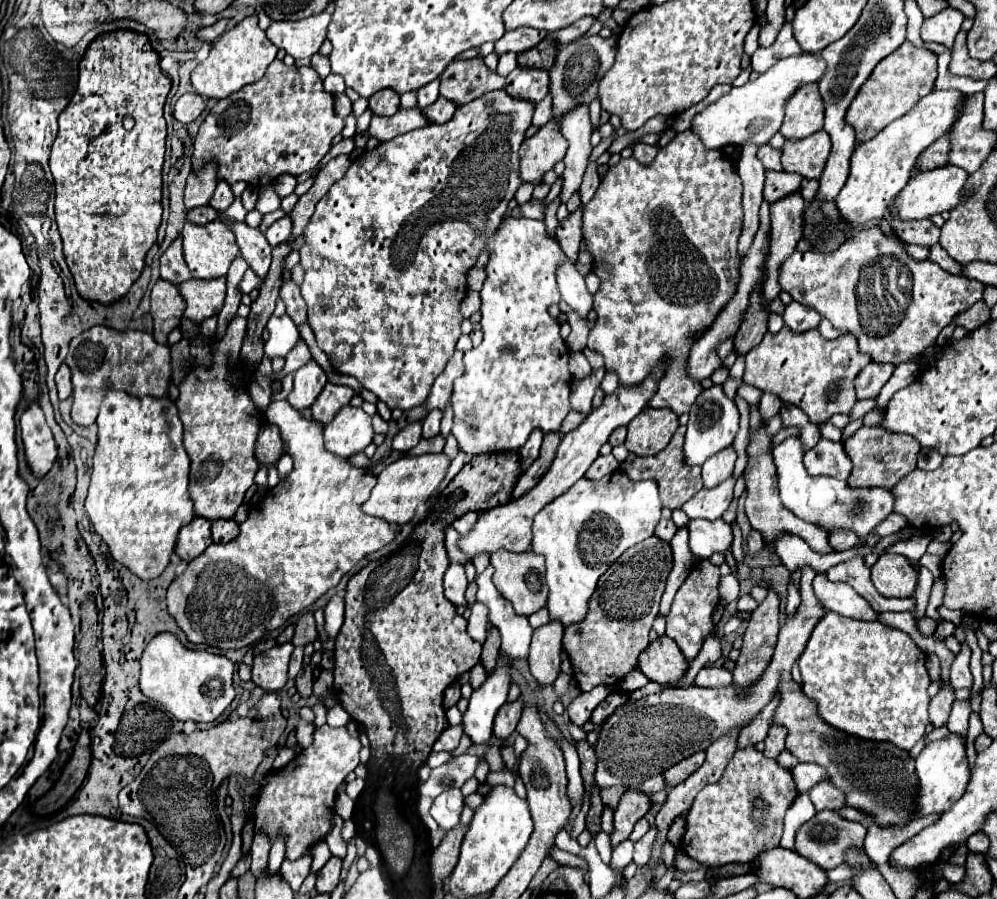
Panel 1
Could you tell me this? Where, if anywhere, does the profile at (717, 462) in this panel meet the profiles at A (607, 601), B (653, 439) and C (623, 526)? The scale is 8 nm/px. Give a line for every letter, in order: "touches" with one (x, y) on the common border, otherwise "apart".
A: apart
B: apart
C: apart

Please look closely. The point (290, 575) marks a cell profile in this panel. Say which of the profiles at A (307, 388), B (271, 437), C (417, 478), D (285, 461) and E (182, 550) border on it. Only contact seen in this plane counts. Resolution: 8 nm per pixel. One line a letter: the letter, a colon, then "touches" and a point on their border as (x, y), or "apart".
A: touches (292, 406)
B: touches (278, 428)
C: touches (371, 514)
D: touches (292, 467)
E: touches (201, 552)

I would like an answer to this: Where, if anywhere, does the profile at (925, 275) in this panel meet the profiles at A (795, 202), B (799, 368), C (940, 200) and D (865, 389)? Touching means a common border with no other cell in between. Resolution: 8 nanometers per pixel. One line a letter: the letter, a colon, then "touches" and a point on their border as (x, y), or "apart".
A: touches (778, 269)
B: touches (858, 345)
C: apart
D: touches (883, 362)

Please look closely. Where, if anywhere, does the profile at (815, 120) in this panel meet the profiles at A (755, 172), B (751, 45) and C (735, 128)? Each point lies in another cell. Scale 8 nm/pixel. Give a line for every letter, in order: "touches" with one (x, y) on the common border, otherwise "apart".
A: apart
B: apart
C: touches (788, 97)

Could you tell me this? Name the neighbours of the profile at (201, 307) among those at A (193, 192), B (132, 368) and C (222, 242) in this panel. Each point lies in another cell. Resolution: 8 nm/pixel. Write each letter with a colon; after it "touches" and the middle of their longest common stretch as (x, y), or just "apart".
A: apart
B: apart
C: touches (208, 278)

